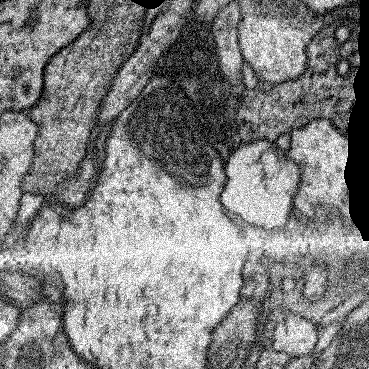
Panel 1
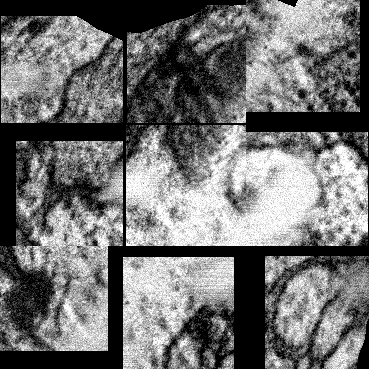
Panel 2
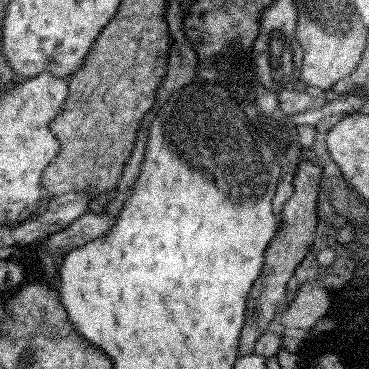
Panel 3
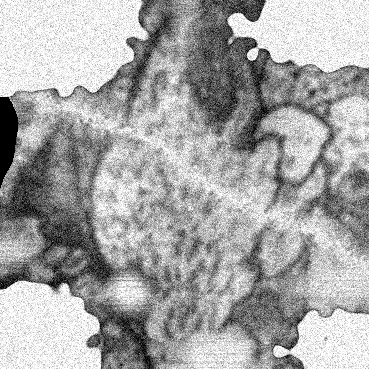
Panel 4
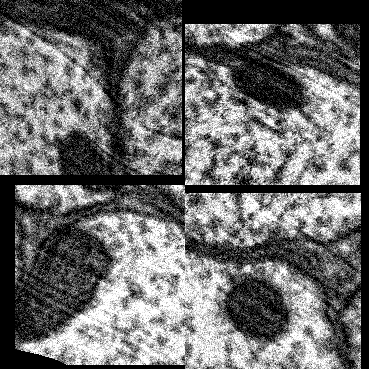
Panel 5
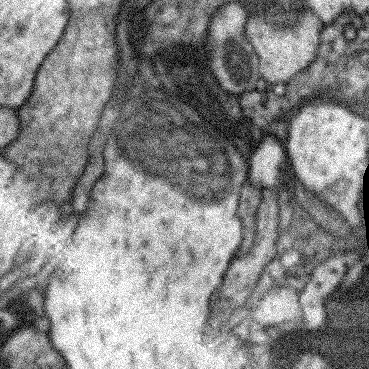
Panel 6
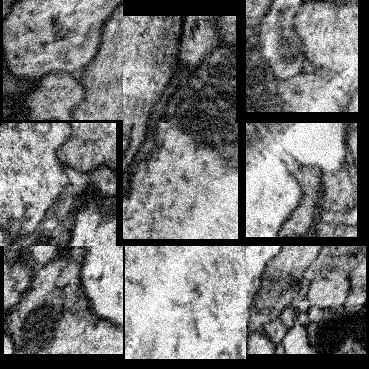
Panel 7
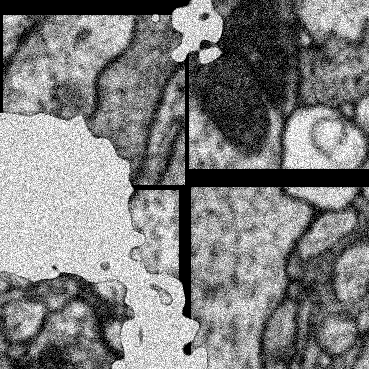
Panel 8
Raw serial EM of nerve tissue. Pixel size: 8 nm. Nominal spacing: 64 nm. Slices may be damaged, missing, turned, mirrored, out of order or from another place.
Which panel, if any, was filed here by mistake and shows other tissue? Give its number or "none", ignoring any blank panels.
5

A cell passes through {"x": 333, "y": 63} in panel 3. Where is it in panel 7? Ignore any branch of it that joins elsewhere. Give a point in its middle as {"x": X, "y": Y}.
{"x": 337, "y": 19}

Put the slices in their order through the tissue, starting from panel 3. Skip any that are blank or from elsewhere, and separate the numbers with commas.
3, 6, 7, 1, 8, 2, 4

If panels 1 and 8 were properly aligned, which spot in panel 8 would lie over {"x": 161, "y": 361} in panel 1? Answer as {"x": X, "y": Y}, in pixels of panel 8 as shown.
{"x": 225, "y": 357}

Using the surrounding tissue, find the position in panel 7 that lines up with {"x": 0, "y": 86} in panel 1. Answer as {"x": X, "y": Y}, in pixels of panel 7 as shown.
{"x": 50, "y": 54}

